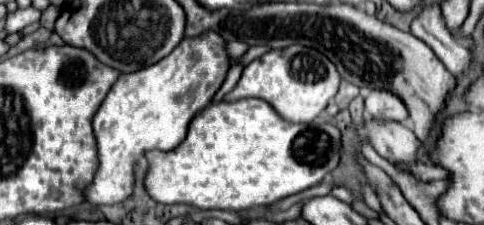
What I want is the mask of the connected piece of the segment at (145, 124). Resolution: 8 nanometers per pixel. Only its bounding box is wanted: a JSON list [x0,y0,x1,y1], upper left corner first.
[87,33,231,205]

